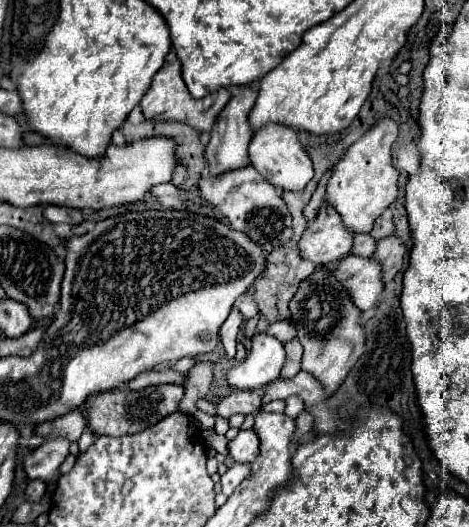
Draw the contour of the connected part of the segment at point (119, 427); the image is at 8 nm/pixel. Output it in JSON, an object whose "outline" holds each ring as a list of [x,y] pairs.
{"outline":[[[162,384],[162,386],[150,386],[138,392],[120,388],[120,390],[108,390],[108,394],[96,394],[96,398],[88,398],[84,402],[84,418],[86,426],[96,436],[124,436],[124,434],[136,434],[144,430],[146,426],[156,424],[160,418],[178,412],[178,404],[184,396],[182,386],[176,384]]]}

